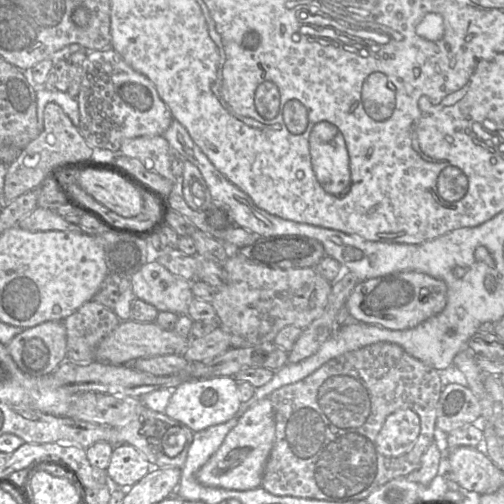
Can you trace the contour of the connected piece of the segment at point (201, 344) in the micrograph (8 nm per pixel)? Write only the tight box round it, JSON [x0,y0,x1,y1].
[183,327,231,362]

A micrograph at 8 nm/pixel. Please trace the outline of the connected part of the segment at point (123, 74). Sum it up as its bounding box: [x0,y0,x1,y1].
[77,47,174,152]

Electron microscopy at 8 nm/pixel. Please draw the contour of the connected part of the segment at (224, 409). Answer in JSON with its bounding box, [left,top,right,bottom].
[164,376,240,432]

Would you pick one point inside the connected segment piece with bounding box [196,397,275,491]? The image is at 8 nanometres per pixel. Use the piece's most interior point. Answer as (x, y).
(239, 463)

